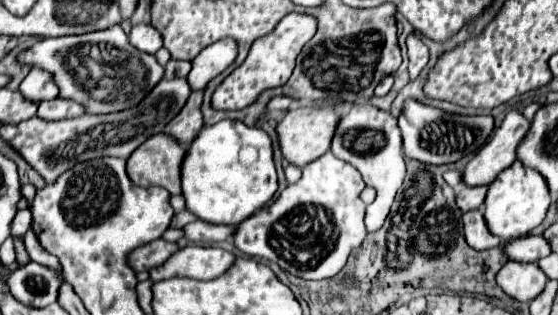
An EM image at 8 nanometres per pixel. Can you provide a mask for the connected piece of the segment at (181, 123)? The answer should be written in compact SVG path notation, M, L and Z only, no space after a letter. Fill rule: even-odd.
M193 91L181 113L165 127L165 133L181 141L181 145L189 147L191 141L197 137L197 133L203 127L203 115L201 115L201 103L203 103L203 91Z

